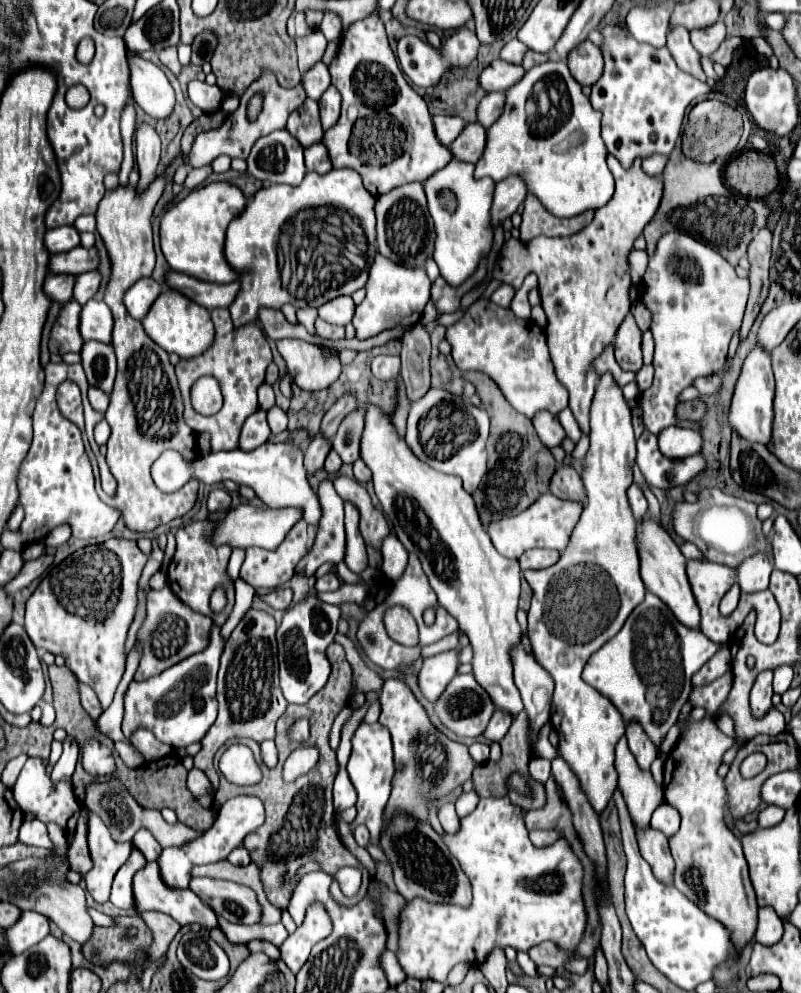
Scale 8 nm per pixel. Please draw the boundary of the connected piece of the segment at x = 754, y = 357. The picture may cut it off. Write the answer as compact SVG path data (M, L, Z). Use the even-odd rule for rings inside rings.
M754 348L740 370L740 376L734 386L730 410L728 410L728 426L738 432L740 438L748 442L768 442L772 432L772 400L774 400L774 374L772 374L772 362L768 352L760 352L760 348Z

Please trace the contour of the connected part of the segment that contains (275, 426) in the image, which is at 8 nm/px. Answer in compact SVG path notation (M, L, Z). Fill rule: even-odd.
M274 406L272 410L268 410L268 424L270 424L272 434L284 432L288 428L288 416L286 416L286 412L280 410L278 406Z

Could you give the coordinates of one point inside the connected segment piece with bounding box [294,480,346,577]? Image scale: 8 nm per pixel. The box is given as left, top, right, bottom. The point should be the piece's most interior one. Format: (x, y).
(330, 546)

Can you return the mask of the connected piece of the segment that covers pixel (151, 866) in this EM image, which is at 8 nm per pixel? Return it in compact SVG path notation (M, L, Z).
M148 861L147 864L134 875L134 906L136 912L158 911L172 916L180 926L188 926L198 922L200 926L212 930L212 928L220 928L216 914L200 900L194 896L189 888L171 889L162 882L160 878L160 870L156 861Z

